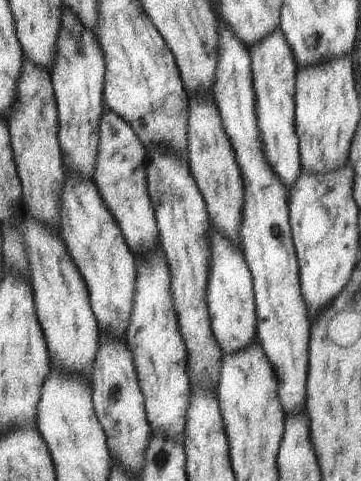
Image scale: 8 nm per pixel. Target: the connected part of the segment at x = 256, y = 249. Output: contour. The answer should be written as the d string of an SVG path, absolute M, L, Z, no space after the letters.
M220 19L220 62L214 99L224 128L230 137L246 185L246 205L242 227L243 253L254 275L254 290L258 303L259 343L272 363L278 394L286 415L298 416L306 409L308 375L310 373L310 331L298 254L290 224L288 191L279 176L271 169L264 154L262 135L258 126L258 99L254 88L254 72L250 49L222 23Z

